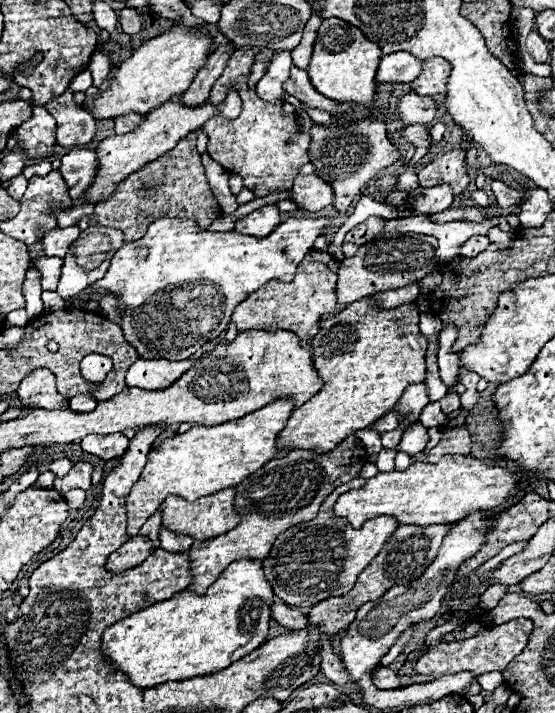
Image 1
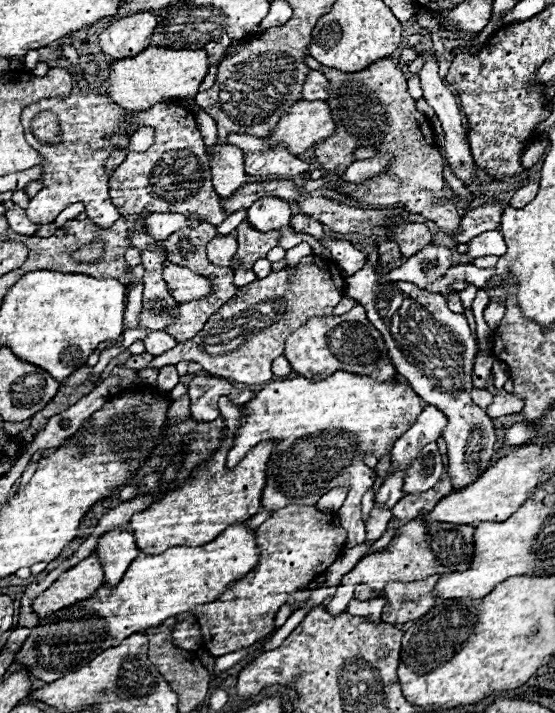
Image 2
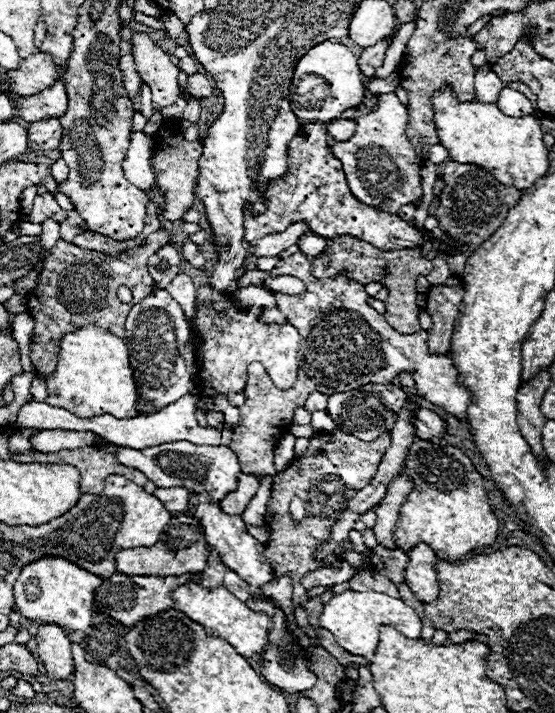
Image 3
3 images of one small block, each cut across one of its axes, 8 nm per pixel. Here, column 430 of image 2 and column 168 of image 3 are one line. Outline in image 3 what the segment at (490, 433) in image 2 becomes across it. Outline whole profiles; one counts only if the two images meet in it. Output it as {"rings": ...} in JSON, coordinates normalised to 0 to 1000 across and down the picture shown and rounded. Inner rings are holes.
{"rings":[[[281,404],[267,418],[234,432],[223,460],[234,516],[252,550],[252,564],[245,569],[249,581],[285,578],[332,555],[346,539],[346,496],[339,452],[324,426],[295,404]]]}

